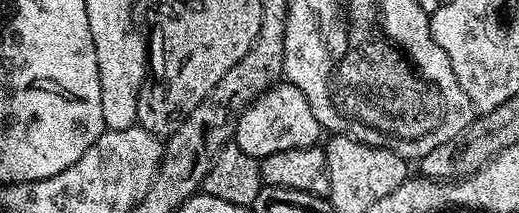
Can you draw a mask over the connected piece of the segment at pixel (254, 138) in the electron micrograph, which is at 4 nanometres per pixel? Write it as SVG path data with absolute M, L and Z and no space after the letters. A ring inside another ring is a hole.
M279 81L244 109L234 130L233 142L244 149L244 153L261 161L272 153L284 153L284 149L315 146L323 135L322 126L316 121L316 113L312 113L312 105L304 101L304 93L300 93L300 89L296 89L291 83Z

